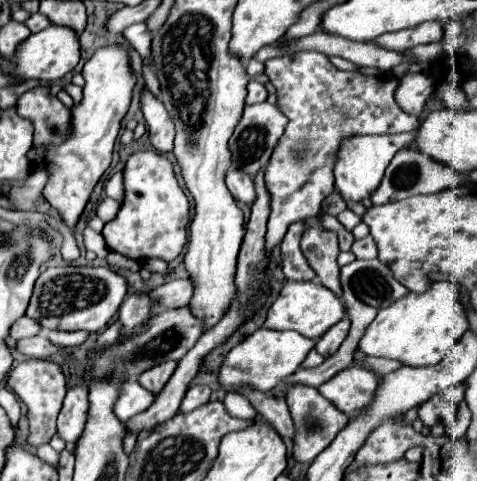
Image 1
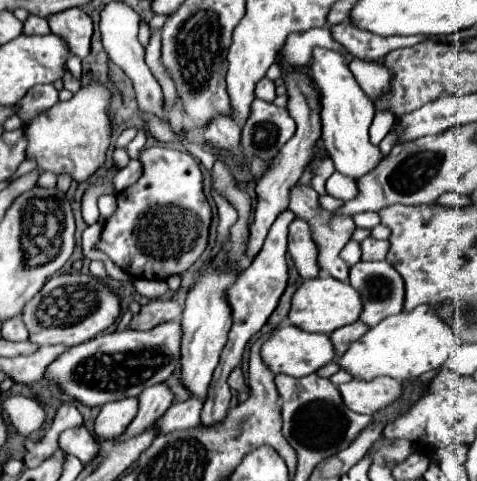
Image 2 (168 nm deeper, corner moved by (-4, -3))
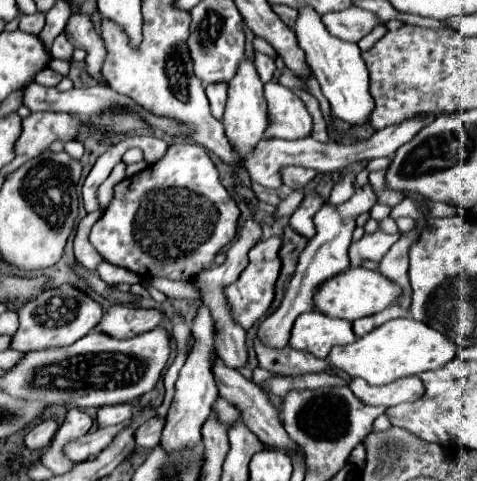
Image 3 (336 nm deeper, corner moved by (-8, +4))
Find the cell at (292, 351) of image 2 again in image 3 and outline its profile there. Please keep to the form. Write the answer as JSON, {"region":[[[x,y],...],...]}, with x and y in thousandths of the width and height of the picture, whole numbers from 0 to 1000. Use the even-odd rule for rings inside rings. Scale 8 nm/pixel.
{"region":[[[671,647],[633,651],[612,684],[608,717],[625,730],[646,730],[671,746],[683,746],[704,717],[734,717],[746,709],[738,672],[725,663],[700,663]]]}

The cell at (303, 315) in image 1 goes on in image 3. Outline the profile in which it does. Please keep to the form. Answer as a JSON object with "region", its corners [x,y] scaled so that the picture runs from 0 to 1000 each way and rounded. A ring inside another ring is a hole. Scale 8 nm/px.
{"region":[[[751,555],[751,559],[725,559],[709,576],[696,576],[692,584],[675,588],[671,601],[662,605],[658,622],[662,622],[662,642],[671,651],[679,651],[688,659],[704,659],[704,663],[746,667],[755,659],[784,655],[784,651],[826,634],[839,613],[843,613],[843,601],[826,584],[797,572],[792,563]]]}

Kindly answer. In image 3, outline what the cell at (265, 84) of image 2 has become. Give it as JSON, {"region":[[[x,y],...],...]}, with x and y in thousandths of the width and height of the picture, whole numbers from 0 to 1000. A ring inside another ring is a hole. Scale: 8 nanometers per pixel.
{"region":[[[532,106],[532,135],[537,135],[537,148],[549,164],[549,173],[562,173],[579,148],[579,131],[574,131],[574,119],[558,114],[558,110],[545,110],[545,106]]]}

